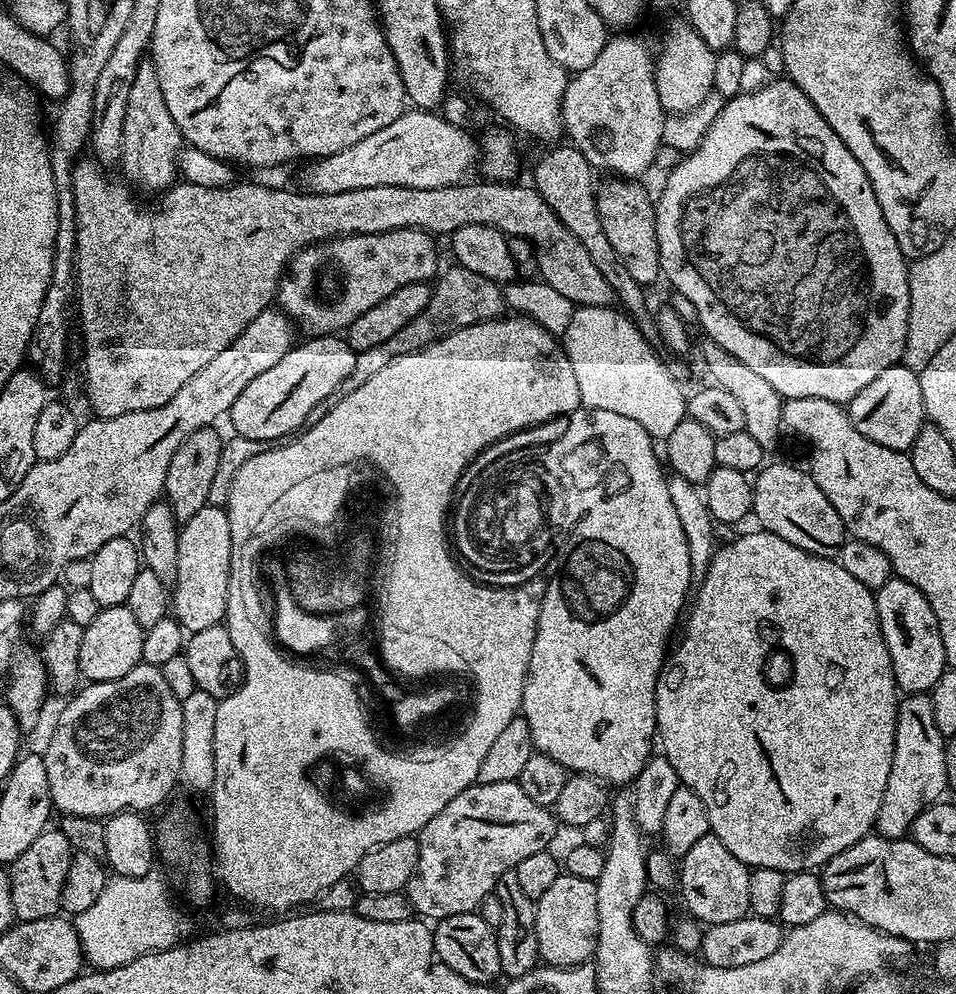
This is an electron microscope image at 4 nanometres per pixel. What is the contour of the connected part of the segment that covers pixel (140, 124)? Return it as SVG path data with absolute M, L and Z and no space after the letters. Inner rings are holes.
M145 58L140 61L138 74L134 74L134 87L126 102L126 122L122 126L122 169L129 185L144 192L163 193L178 180L180 149L186 141L180 127L166 110L166 98L162 98L162 86L158 78L156 61Z

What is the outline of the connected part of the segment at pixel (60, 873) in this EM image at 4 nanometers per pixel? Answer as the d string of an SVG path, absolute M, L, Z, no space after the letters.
M46 830L34 838L30 850L26 850L26 854L8 868L12 915L17 921L50 918L61 911L62 886L66 882L66 870L70 870L74 850L64 831L52 831Z

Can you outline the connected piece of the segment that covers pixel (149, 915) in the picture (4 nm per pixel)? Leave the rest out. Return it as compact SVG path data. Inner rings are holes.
M156 870L147 872L137 880L109 878L102 894L98 894L97 901L86 910L75 913L74 923L78 938L84 947L84 958L93 969L126 966L134 962L134 958L142 958L151 952L161 952L173 948L176 944L183 944L193 935L191 918L182 909L176 908L175 902L172 901L172 892L158 872Z

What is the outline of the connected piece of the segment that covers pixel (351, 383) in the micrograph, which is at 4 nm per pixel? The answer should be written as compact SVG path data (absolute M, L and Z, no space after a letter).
M459 266L451 267L445 272L443 269L439 273L432 289L430 302L426 302L426 310L422 310L422 314L418 314L418 318L414 318L414 322L406 322L406 326L402 326L402 330L398 330L398 334L392 335L386 342L382 342L370 350L357 352L354 370L350 374L350 378L345 378L338 386L338 390L334 390L334 394L322 398L322 402L318 402L318 406L314 406L314 410L310 410L310 414L306 414L307 426L318 426L318 422L322 422L322 418L326 418L326 414L330 414L330 410L334 410L334 406L338 406L338 402L342 402L342 398L346 398L346 394L358 390L358 386L362 386L362 382L374 378L374 374L378 374L378 370L382 370L382 366L390 366L390 362L394 362L394 358L402 358L406 354L422 350L433 344L434 341L456 332L459 328L465 328L483 320L494 320L505 315L506 307L501 285L490 278L482 278L482 274L474 274L474 270L466 270Z

